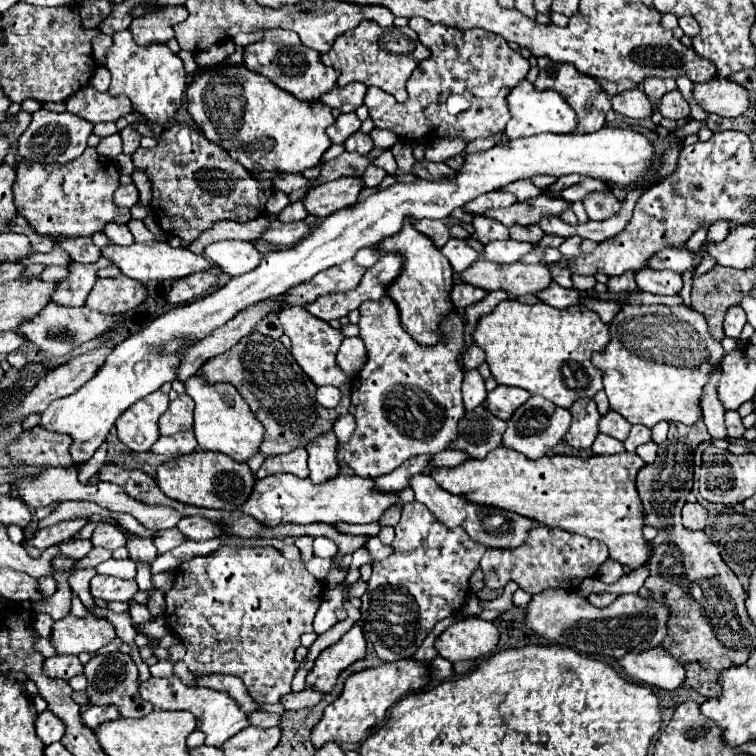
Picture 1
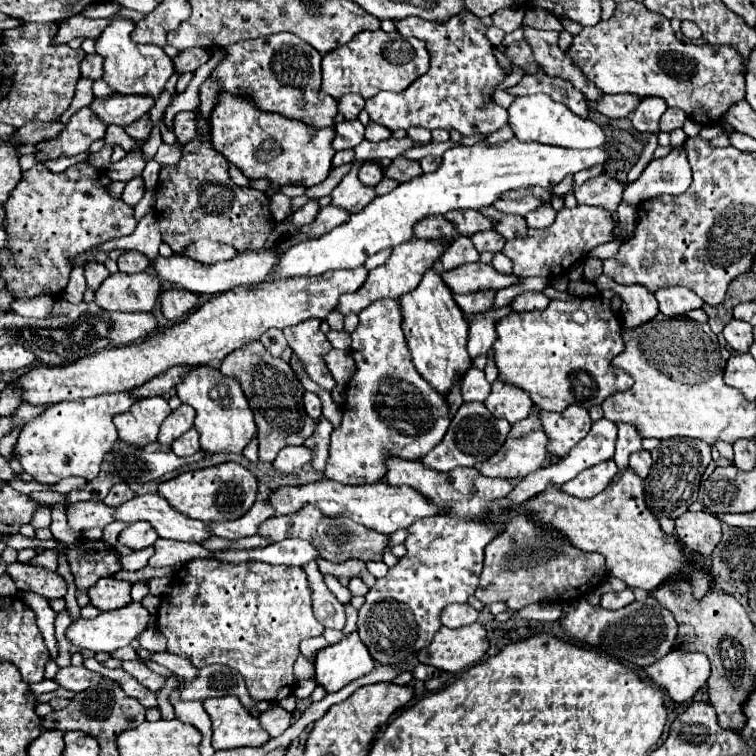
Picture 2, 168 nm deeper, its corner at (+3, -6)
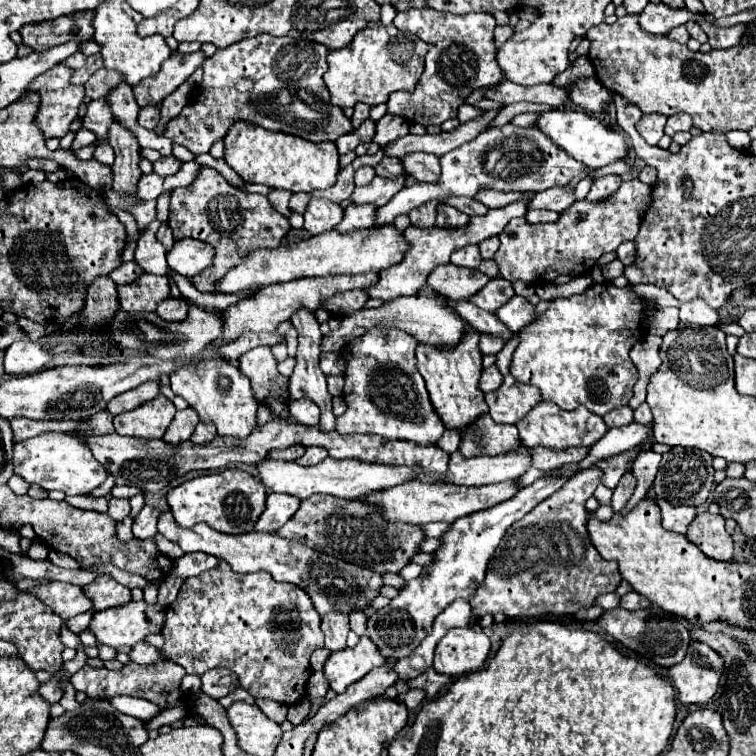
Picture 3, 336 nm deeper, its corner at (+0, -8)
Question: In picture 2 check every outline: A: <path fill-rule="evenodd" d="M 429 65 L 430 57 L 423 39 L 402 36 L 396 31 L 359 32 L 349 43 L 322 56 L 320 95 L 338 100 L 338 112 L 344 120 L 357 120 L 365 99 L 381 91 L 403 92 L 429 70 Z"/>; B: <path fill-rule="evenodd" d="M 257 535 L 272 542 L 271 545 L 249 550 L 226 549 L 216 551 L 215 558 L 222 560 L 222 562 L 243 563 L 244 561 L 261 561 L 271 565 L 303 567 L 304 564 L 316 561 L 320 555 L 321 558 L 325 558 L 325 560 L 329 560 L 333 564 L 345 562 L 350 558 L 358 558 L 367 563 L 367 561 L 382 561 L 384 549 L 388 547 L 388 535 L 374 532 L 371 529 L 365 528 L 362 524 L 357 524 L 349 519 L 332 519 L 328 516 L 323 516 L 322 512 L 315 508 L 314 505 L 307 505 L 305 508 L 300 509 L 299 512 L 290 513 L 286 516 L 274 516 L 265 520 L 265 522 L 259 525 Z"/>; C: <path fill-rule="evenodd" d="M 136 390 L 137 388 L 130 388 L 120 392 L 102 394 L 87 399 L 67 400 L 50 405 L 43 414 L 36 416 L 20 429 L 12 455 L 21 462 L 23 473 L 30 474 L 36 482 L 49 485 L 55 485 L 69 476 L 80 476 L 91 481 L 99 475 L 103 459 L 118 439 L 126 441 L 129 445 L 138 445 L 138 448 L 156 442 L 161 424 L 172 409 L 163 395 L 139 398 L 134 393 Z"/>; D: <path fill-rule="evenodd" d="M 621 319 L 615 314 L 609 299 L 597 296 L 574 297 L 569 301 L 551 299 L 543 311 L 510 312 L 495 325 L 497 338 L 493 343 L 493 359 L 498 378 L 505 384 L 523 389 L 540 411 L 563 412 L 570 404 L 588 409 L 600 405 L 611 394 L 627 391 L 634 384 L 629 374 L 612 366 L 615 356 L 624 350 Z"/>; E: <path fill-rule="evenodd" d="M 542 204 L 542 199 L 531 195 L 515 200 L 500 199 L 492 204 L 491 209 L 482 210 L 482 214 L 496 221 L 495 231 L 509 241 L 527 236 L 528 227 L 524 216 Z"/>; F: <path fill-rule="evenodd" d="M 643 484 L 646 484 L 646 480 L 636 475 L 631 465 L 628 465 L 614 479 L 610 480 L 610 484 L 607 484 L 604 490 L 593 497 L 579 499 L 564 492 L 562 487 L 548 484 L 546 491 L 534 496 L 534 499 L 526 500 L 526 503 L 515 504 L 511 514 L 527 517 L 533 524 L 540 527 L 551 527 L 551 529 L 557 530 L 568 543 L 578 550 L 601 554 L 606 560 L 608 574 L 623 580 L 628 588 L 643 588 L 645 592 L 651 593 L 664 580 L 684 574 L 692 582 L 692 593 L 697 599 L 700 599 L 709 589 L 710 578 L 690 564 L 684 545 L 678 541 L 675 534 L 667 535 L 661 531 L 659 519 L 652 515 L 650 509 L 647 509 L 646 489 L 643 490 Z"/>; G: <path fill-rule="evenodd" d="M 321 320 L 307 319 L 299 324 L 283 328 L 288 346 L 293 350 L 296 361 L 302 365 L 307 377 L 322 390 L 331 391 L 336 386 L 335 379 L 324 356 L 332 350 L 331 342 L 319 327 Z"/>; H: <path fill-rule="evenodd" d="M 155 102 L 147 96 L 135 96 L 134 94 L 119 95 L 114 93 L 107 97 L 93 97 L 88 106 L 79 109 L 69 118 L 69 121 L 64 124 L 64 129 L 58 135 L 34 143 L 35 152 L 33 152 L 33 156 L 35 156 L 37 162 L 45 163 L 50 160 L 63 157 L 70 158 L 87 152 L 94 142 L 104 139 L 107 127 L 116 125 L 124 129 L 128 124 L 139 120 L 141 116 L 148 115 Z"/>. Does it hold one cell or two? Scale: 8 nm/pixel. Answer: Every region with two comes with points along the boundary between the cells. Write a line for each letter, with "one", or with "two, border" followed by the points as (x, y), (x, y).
A: two, border (364, 99), (360, 95), (346, 93), (338, 101)
B: two, border (272, 543), (286, 537), (306, 539), (314, 545), (314, 548), (320, 554)
C: two, border (138, 397), (128, 409), (119, 413), (112, 420), (118, 438)
D: one
E: two, border (490, 209), (498, 210), (505, 214), (517, 214), (523, 217)
F: one
G: one
H: two, border (88, 106), (97, 117), (108, 126)

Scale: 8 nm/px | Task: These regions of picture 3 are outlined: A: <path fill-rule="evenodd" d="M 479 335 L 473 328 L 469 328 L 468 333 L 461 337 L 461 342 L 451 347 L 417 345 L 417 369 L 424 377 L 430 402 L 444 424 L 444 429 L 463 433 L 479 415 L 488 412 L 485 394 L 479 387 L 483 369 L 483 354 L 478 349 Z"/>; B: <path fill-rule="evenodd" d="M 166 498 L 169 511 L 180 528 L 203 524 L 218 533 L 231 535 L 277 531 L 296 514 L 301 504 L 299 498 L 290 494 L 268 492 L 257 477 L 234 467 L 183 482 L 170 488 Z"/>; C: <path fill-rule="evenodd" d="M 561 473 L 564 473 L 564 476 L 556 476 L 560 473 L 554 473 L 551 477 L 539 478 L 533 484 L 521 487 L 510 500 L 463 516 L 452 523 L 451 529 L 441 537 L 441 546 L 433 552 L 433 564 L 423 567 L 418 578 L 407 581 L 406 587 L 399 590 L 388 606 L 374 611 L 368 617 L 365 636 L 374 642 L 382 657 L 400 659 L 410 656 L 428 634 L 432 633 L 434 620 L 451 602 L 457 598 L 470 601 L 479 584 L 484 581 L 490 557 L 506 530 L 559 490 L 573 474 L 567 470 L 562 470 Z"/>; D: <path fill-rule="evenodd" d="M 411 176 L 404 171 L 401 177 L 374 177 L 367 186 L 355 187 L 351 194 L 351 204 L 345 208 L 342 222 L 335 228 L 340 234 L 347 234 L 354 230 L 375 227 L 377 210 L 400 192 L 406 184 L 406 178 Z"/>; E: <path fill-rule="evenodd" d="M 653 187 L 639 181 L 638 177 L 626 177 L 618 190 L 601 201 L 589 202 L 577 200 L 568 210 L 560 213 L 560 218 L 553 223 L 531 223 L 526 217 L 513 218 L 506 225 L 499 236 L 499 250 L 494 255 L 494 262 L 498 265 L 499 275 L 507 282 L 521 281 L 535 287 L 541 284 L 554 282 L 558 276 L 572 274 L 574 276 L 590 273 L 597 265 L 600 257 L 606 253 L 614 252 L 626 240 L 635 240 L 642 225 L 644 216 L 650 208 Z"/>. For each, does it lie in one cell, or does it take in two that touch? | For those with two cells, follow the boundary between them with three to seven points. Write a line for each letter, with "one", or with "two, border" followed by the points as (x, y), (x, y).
A: one
B: two, border (268, 492), (266, 494), (265, 507), (255, 521), (254, 530)
C: one
D: two, border (352, 201), (356, 203), (369, 202), (379, 206)
E: one

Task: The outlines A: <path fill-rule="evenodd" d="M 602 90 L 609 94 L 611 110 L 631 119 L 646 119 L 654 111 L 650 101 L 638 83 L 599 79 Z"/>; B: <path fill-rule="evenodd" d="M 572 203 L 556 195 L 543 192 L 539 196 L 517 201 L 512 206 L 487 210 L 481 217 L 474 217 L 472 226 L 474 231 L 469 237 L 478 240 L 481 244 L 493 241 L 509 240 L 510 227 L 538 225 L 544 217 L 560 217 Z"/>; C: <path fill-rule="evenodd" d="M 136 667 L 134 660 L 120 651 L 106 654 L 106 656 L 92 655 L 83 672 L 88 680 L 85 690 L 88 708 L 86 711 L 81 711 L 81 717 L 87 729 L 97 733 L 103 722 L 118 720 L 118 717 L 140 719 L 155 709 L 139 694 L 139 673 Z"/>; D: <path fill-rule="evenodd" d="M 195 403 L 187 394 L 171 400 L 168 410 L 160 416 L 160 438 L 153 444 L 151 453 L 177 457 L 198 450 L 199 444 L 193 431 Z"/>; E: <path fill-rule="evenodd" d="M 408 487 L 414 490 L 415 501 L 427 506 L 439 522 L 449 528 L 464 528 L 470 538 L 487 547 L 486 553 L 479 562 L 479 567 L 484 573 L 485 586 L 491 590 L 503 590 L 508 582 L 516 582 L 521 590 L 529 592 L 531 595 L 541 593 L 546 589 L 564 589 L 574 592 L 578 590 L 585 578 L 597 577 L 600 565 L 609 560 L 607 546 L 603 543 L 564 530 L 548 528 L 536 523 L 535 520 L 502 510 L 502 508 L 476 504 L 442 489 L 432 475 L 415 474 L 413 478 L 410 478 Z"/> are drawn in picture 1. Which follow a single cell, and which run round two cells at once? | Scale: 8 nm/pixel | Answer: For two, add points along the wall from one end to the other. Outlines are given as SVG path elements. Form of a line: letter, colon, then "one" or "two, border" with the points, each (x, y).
A: two, border (639, 86), (624, 88), (610, 97)
B: two, border (482, 216), (497, 220), (509, 228)
C: two, border (88, 708), (95, 705), (111, 704), (118, 711), (119, 716)
D: two, border (192, 430), (186, 429), (161, 436)
E: two, border (537, 525), (532, 527), (521, 543), (515, 547), (508, 549), (487, 547)

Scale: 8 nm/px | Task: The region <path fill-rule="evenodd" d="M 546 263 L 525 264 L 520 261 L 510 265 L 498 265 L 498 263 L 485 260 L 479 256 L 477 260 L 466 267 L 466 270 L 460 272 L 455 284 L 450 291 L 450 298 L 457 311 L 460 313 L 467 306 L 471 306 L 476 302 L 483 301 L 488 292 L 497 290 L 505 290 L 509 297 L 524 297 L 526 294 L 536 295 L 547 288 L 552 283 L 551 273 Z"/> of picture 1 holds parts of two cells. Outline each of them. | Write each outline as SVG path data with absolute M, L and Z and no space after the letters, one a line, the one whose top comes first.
M477 260L460 272L459 282L483 288L486 292L505 290L509 297L536 295L552 283L551 273L546 263L525 264L520 261L510 265L485 260Z
M456 280L450 291L450 298L452 299L452 304L457 308L457 311L462 313L467 306L483 301L486 294L488 294L488 292L483 290L483 288L477 288L477 286Z

